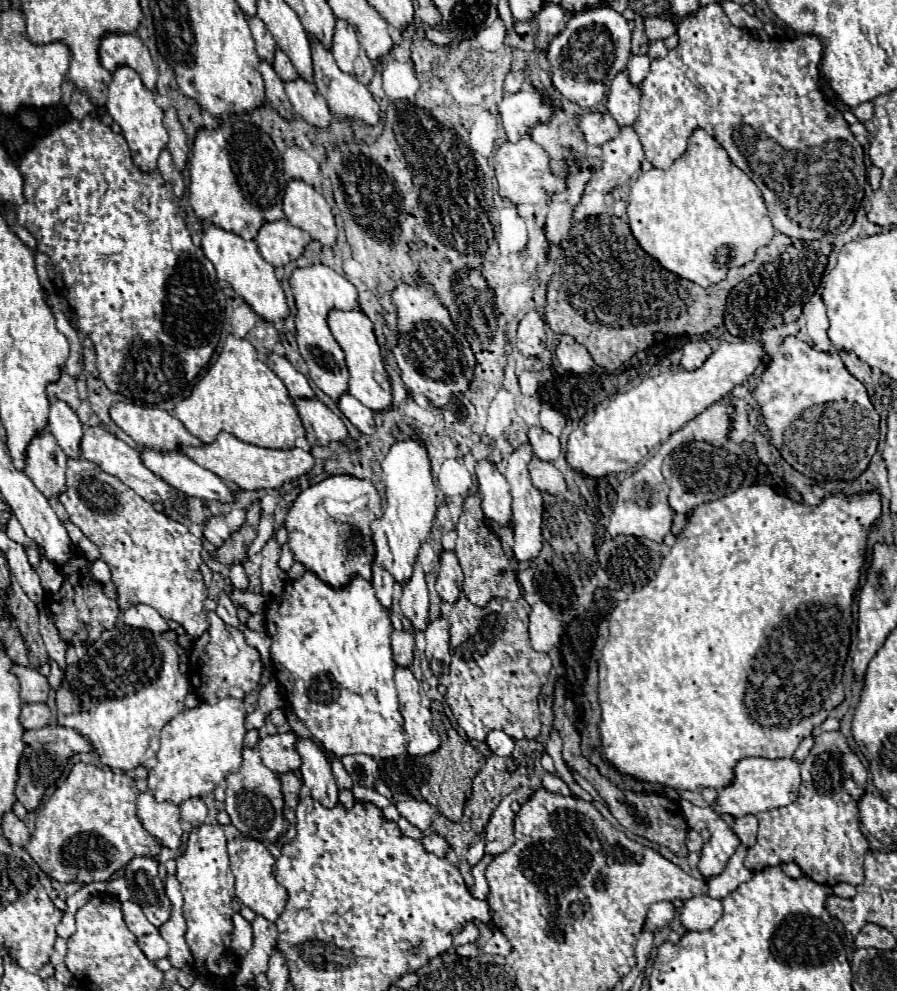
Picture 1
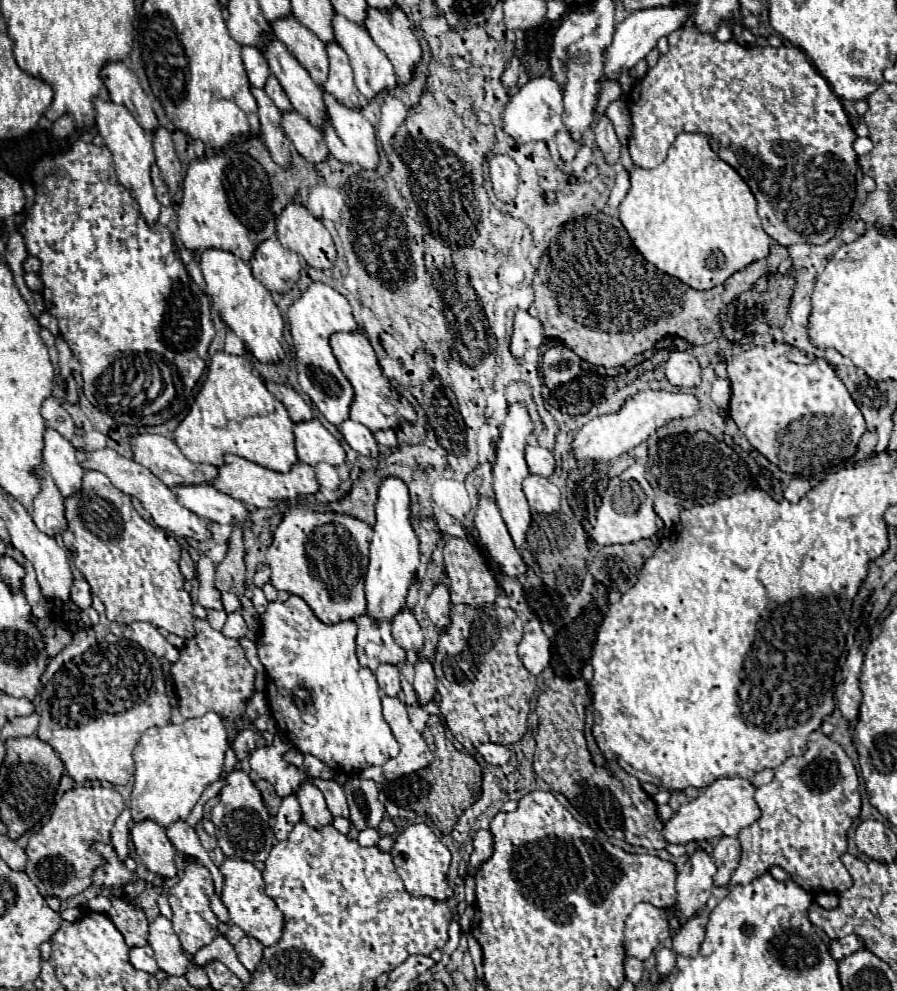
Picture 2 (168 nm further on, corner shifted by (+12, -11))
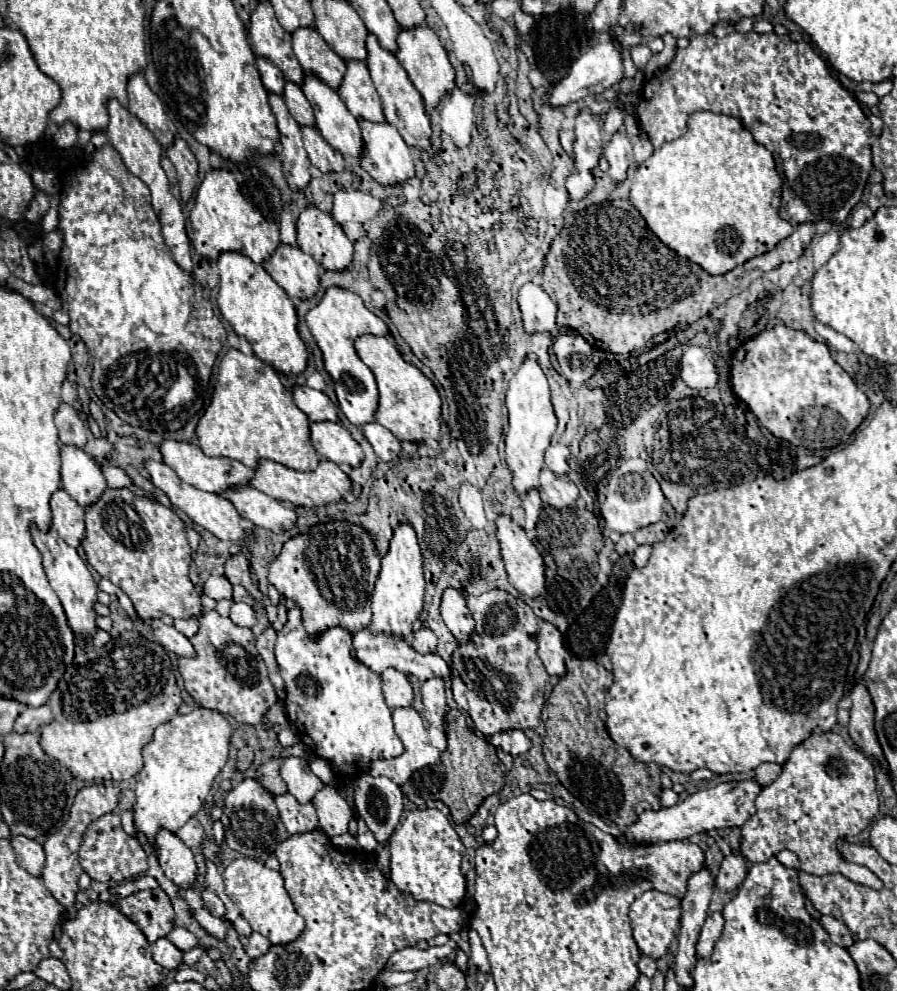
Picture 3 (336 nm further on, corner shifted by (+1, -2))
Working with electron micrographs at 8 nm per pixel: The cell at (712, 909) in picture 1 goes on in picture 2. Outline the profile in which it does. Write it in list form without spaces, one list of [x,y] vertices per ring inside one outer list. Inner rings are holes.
[[[698,914],[698,916],[686,920],[674,936],[674,952],[680,956],[696,956],[700,950],[700,944],[704,942],[706,922],[708,922],[708,918],[704,914]]]

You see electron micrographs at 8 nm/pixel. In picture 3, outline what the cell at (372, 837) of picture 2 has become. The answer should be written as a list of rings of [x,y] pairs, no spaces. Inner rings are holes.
[[[367,831],[367,833],[363,833],[363,835],[359,835],[359,847],[361,847],[363,851],[367,851],[367,853],[371,853],[371,851],[377,851],[377,847],[379,847],[379,843],[377,843],[377,839],[375,839],[375,835],[373,835],[371,831]]]

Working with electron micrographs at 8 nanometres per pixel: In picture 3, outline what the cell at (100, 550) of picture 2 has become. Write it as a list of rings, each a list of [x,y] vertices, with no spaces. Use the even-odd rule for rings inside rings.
[[[105,489],[103,495],[85,509],[85,523],[87,533],[81,545],[89,565],[101,577],[121,587],[121,591],[133,601],[133,607],[143,621],[161,619],[163,615],[171,615],[173,619],[191,619],[201,615],[201,597],[187,577],[191,549],[185,535],[185,523],[169,507],[145,495],[137,495],[131,489]]]

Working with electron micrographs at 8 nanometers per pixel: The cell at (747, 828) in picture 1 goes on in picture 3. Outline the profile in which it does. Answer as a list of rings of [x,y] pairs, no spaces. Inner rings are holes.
[[[731,853],[731,855],[727,855],[723,859],[723,863],[719,867],[719,875],[715,879],[717,889],[721,889],[721,891],[733,891],[733,889],[737,889],[743,883],[745,875],[747,875],[745,859],[739,853]]]

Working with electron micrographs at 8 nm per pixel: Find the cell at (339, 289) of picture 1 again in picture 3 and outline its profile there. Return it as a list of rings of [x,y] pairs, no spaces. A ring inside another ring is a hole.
[[[327,287],[319,305],[313,307],[305,315],[305,319],[307,319],[309,331],[313,333],[313,337],[317,341],[317,347],[323,353],[325,371],[329,373],[329,377],[333,381],[333,389],[337,393],[339,407],[345,413],[345,417],[357,427],[365,425],[369,421],[375,421],[373,413],[377,409],[377,385],[373,381],[369,367],[357,357],[353,341],[363,333],[387,335],[389,333],[387,325],[363,305],[359,295],[355,295],[347,289],[341,289],[341,287]]]

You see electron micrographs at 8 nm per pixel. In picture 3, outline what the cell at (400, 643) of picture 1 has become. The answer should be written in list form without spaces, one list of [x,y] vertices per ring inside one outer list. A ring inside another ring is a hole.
[[[385,669],[381,673],[381,681],[383,681],[383,693],[385,693],[385,701],[391,709],[395,707],[409,707],[413,701],[413,687],[407,679],[405,673],[397,671],[397,669]]]

